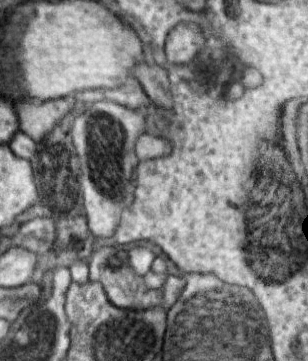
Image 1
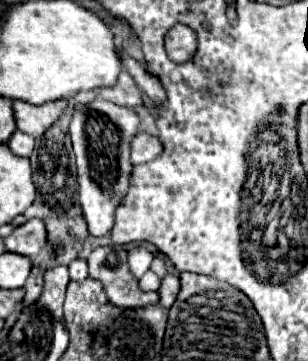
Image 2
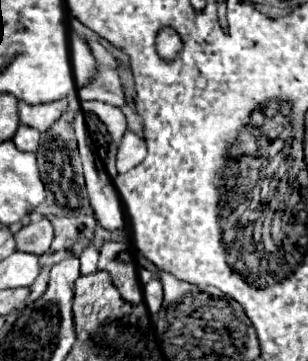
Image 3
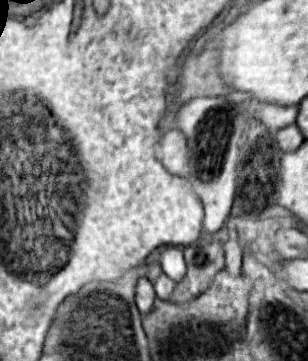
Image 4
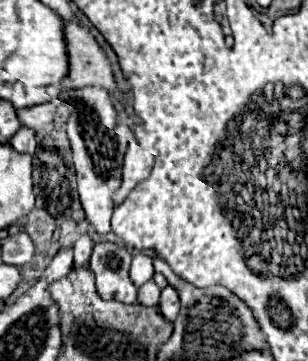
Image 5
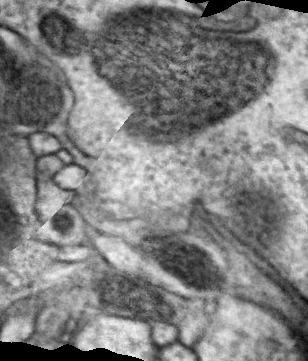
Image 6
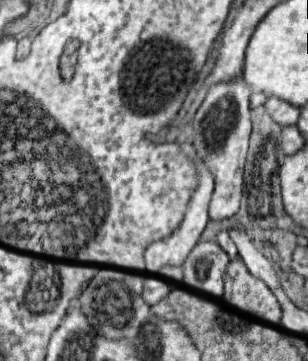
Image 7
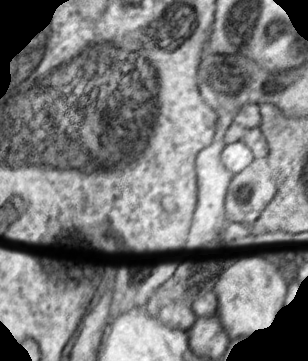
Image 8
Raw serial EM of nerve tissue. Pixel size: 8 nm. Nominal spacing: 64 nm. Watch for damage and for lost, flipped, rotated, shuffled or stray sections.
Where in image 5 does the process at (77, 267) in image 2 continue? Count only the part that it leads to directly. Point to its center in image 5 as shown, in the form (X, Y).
(82, 249)

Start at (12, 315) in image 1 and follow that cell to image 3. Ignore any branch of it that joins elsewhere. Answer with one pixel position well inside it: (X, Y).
(2, 303)

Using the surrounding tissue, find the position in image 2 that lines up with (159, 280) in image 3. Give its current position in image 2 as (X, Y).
(172, 277)

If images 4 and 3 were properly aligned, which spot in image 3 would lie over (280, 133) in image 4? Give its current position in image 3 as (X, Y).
(34, 131)

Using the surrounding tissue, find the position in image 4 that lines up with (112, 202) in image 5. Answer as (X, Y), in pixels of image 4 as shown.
(203, 197)

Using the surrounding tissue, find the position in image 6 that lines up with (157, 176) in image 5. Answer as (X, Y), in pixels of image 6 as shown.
(155, 194)

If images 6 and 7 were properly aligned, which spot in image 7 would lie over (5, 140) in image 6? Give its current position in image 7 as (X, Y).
(156, 327)

